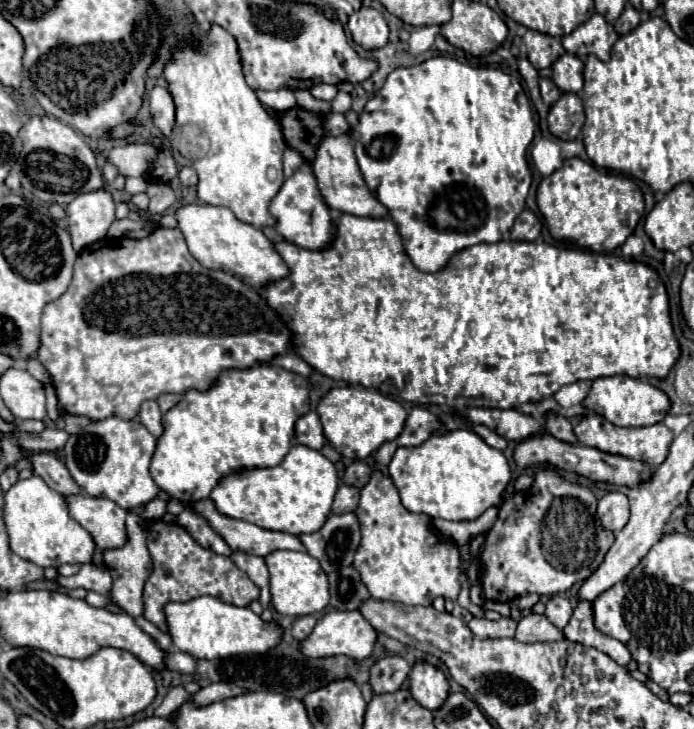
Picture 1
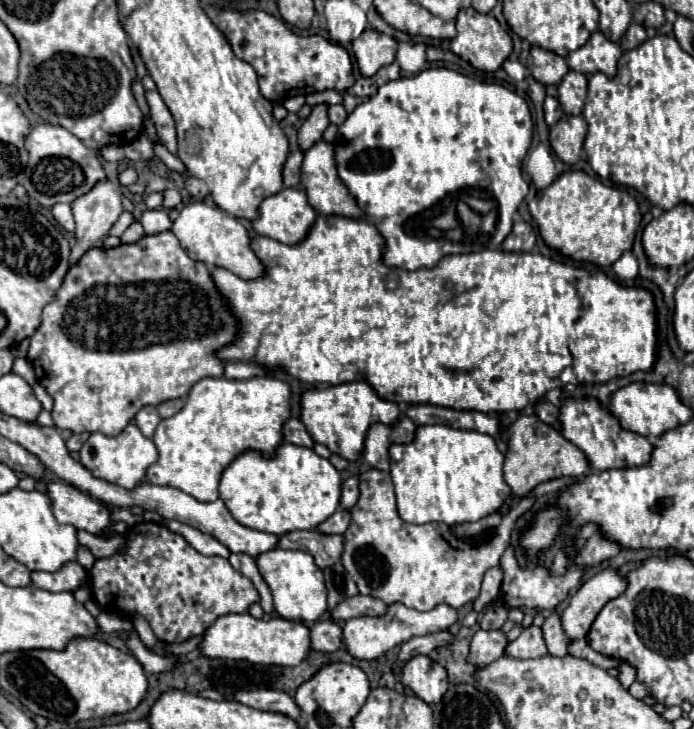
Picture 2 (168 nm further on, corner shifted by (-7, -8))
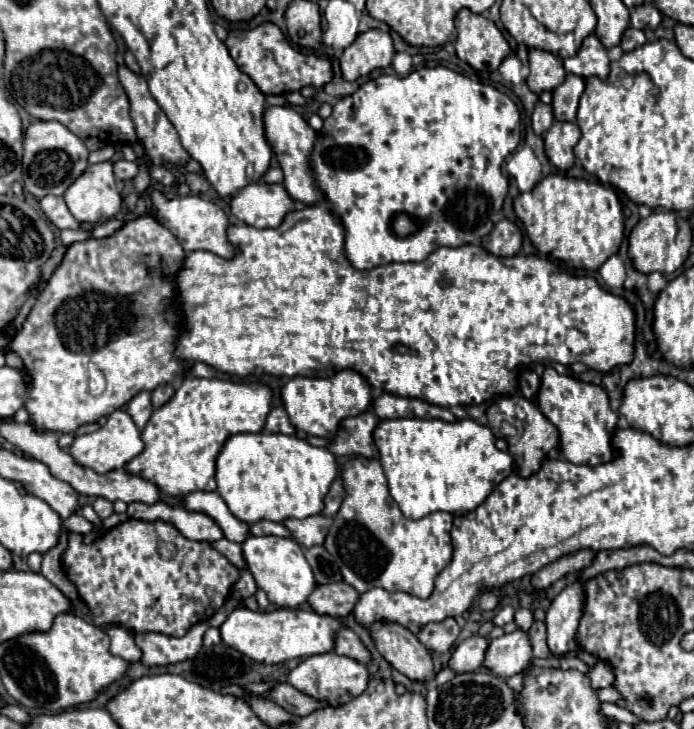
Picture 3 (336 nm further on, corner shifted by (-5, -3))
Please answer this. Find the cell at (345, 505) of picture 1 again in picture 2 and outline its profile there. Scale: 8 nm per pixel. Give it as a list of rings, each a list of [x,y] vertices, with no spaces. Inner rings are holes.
[[[337,509],[327,521],[323,521],[323,523],[317,525],[317,531],[323,533],[323,535],[325,535],[325,533],[327,533],[327,535],[343,535],[345,529],[347,529],[347,525],[349,525],[349,521],[351,521],[349,511]]]

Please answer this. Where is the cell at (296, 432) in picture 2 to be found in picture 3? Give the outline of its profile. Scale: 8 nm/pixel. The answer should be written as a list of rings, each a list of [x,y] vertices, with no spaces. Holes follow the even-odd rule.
[[[277,406],[269,412],[269,418],[267,418],[267,424],[265,424],[265,430],[269,432],[279,432],[279,434],[295,434],[295,428],[285,412],[285,408]]]

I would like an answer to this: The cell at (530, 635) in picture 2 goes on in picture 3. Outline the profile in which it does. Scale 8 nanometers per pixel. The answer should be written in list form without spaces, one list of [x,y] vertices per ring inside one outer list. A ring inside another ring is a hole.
[[[515,630],[489,642],[483,666],[493,670],[497,676],[515,676],[525,672],[531,660],[533,648],[529,648],[529,636],[525,636],[523,630]]]

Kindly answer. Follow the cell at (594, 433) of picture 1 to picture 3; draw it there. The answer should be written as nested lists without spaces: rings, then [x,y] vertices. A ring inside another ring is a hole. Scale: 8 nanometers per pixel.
[[[551,366],[545,368],[537,396],[539,410],[551,420],[561,434],[561,454],[573,464],[599,466],[619,456],[613,444],[613,434],[619,428],[619,416],[611,410],[609,398],[601,386],[557,374]]]

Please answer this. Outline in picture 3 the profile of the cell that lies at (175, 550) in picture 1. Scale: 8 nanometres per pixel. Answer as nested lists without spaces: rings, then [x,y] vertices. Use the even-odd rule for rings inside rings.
[[[135,518],[117,524],[89,544],[83,536],[69,534],[69,548],[63,554],[63,566],[69,580],[77,586],[81,600],[91,608],[91,618],[97,626],[105,628],[105,624],[123,624],[133,632],[161,632],[169,636],[185,636],[191,626],[201,620],[209,620],[227,602],[241,576],[239,568],[235,568],[209,542],[187,540],[173,524],[161,520],[145,522]],[[161,542],[175,546],[175,554],[171,558],[163,558],[159,554]]]

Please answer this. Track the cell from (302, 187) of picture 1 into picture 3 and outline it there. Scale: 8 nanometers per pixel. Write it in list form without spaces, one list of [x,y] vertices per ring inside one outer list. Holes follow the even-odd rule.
[[[255,182],[241,188],[231,200],[233,216],[255,228],[277,228],[293,210],[295,202],[283,184]]]

